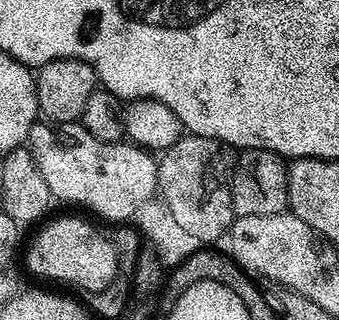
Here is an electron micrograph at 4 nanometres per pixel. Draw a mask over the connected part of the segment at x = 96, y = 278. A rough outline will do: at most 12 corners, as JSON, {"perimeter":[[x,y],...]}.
{"perimeter":[[57,218],[23,254],[31,273],[89,294],[119,277],[91,223]]}

